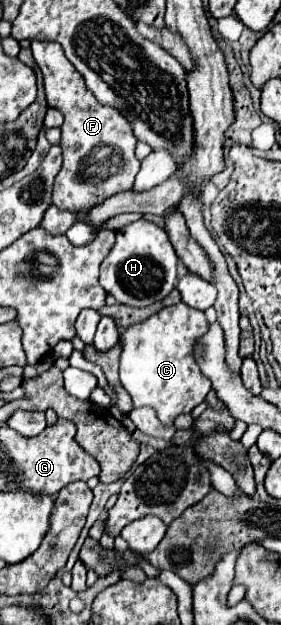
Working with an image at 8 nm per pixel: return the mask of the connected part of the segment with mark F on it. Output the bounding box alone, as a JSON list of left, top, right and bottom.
[31,42,139,210]

